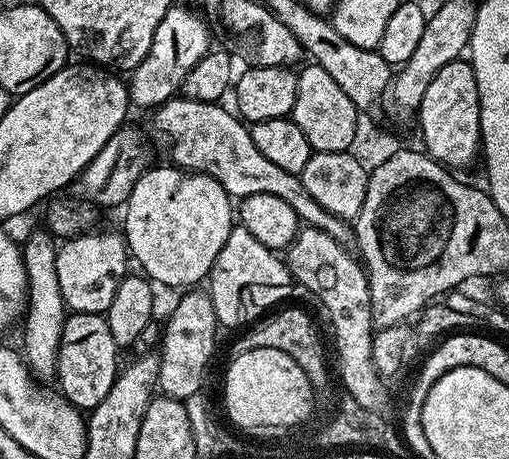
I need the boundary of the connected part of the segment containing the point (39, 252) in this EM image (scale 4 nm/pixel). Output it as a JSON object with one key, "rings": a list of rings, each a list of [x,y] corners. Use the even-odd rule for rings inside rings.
{"rings":[[[39,229],[27,237],[21,244],[22,260],[26,266],[28,284],[28,310],[24,315],[26,323],[26,351],[24,362],[35,380],[53,380],[58,365],[58,346],[62,336],[62,326],[66,323],[68,308],[60,293],[60,281],[56,277],[56,257],[58,247],[49,231]]]}

